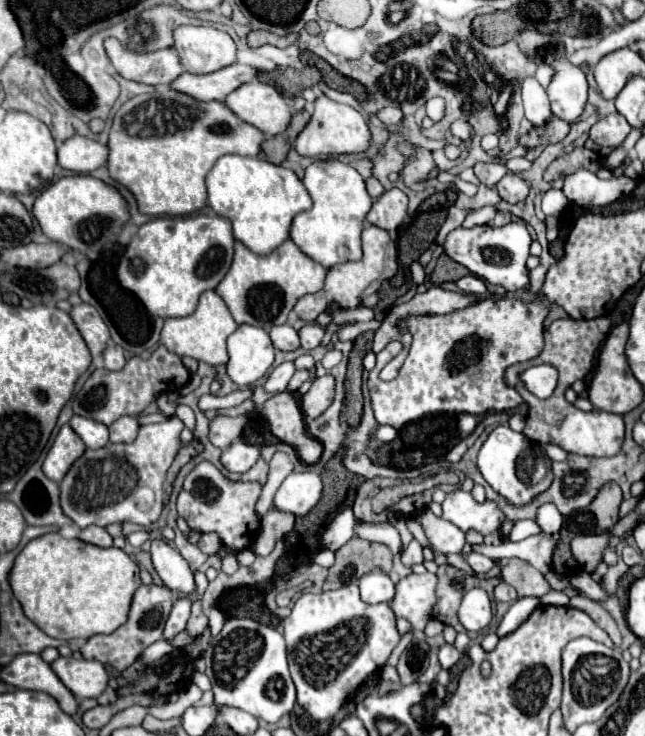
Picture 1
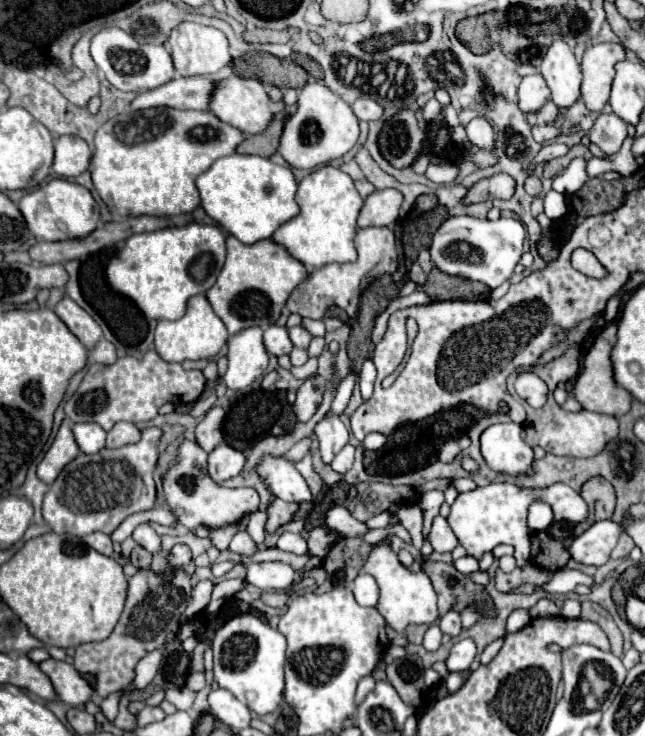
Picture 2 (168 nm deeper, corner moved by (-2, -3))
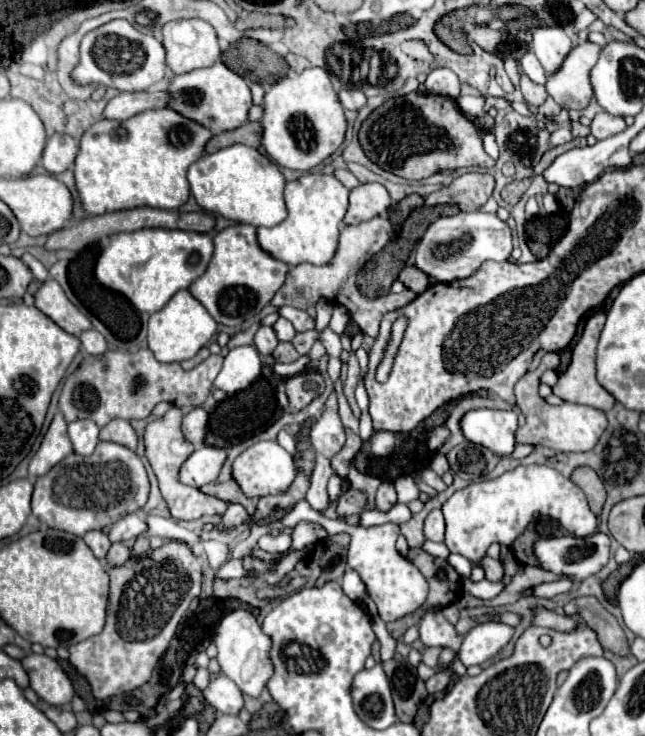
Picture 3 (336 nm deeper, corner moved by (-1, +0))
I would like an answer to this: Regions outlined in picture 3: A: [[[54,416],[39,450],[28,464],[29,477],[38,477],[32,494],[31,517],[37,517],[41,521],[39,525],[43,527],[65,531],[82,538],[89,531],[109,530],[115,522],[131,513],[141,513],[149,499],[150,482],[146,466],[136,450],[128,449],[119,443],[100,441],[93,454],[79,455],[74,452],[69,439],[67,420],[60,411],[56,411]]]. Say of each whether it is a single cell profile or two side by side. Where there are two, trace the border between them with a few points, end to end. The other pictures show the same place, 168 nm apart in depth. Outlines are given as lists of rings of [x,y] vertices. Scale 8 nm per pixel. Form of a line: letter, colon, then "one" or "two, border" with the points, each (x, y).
A: two, border (73, 452), (67, 454), (45, 474), (38, 477)

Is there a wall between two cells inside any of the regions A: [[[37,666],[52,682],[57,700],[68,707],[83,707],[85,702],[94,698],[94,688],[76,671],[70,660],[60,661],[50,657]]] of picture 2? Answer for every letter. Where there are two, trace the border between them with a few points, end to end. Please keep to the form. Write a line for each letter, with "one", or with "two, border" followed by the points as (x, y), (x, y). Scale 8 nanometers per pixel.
A: one

